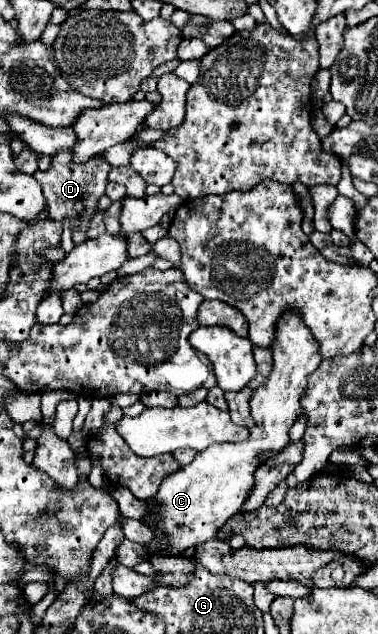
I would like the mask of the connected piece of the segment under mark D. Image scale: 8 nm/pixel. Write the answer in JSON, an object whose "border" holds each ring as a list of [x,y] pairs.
{"border":[[[57,151],[51,157],[51,165],[47,171],[35,171],[35,179],[41,183],[43,195],[47,199],[47,213],[45,217],[57,223],[69,221],[71,229],[81,229],[87,233],[89,225],[91,225],[91,217],[97,213],[97,201],[99,197],[105,193],[107,187],[107,173],[109,173],[111,165],[91,157],[87,163],[73,163],[69,157],[69,151]]]}

